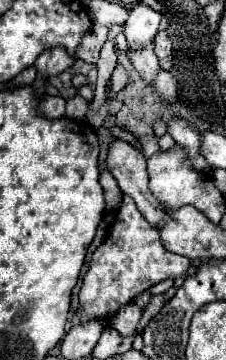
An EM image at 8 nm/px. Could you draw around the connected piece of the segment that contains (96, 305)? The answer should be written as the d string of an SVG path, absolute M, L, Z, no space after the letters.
M123 194L117 218L111 228L111 236L91 256L89 272L81 282L79 308L75 310L75 314L79 316L81 324L87 324L91 320L109 322L121 306L133 302L141 292L149 290L151 286L167 278L175 280L179 276L185 276L189 266L189 258L167 252L161 246L159 230L139 214L133 198Z

